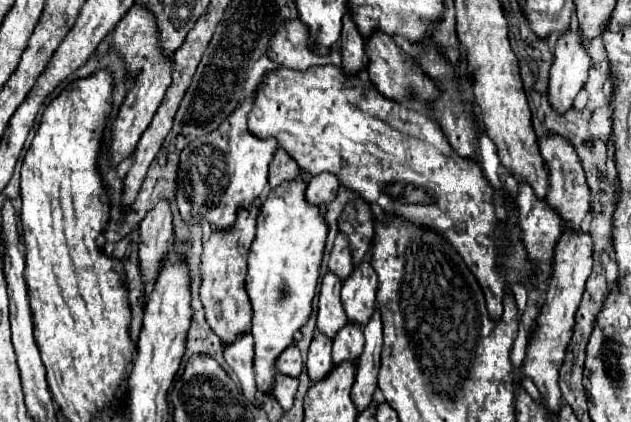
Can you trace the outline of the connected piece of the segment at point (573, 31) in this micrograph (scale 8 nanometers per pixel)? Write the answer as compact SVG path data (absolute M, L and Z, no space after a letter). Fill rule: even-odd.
M572 24L556 40L554 64L550 68L548 96L550 96L550 104L560 114L572 106L578 90L584 86L588 78L590 66L592 66L592 58L584 46L584 40L580 38L580 26Z

